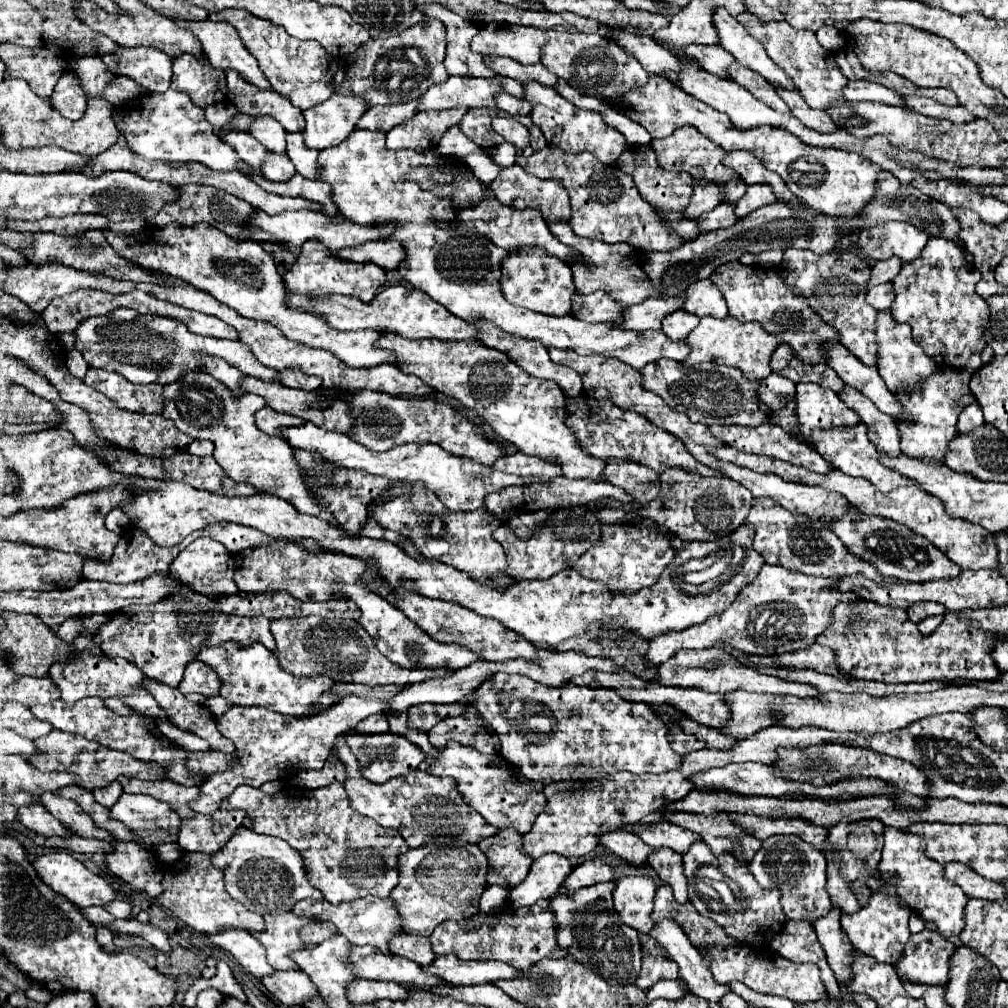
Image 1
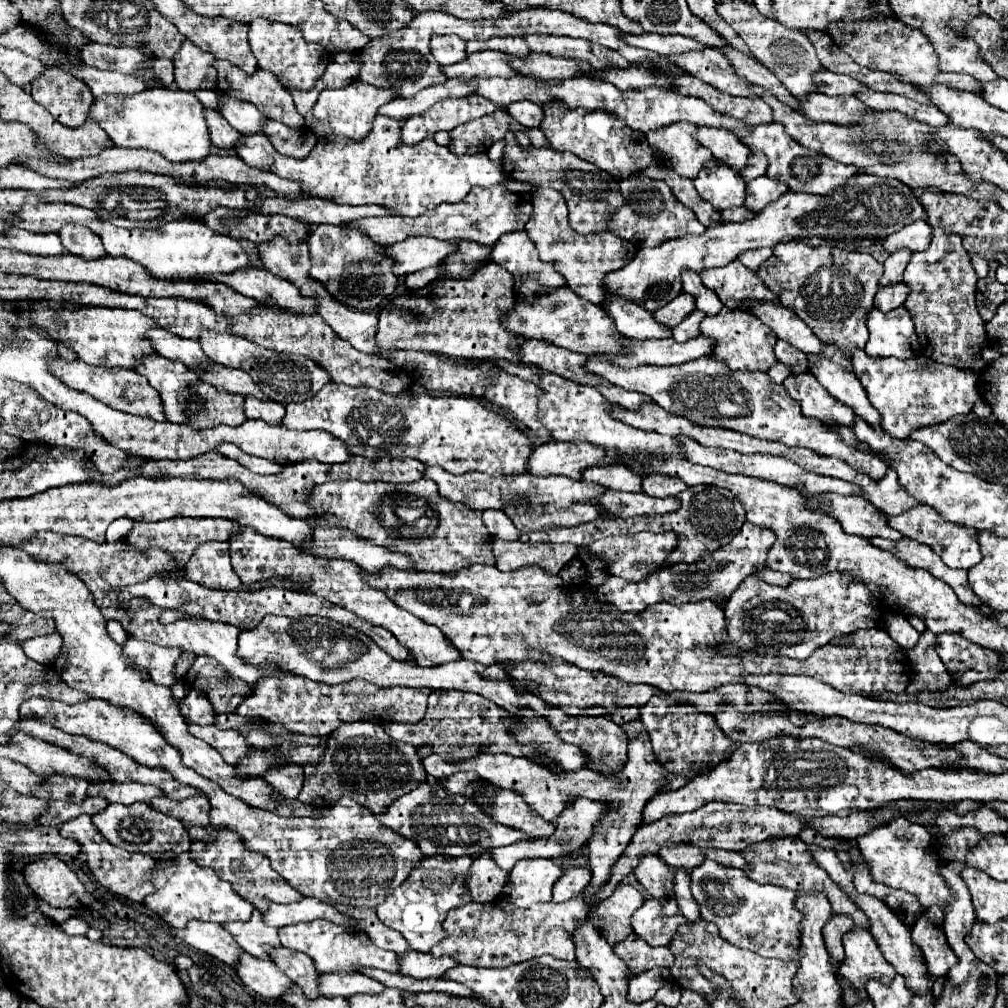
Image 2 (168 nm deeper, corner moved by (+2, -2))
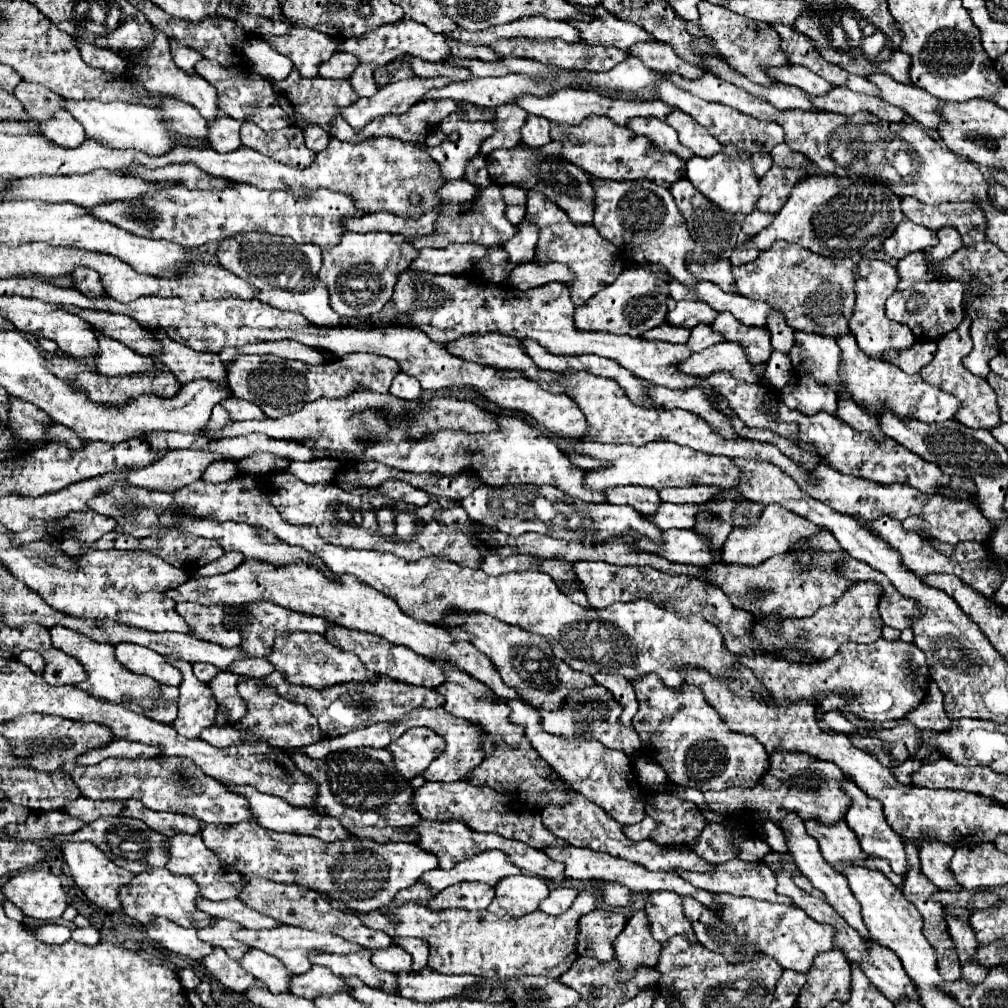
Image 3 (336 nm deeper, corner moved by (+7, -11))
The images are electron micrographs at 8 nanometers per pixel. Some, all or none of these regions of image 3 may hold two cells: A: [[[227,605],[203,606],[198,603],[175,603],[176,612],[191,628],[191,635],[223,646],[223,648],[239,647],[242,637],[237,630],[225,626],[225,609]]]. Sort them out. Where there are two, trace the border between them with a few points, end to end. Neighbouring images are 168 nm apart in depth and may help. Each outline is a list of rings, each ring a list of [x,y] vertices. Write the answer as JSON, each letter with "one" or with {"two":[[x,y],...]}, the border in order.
{"A":"one"}

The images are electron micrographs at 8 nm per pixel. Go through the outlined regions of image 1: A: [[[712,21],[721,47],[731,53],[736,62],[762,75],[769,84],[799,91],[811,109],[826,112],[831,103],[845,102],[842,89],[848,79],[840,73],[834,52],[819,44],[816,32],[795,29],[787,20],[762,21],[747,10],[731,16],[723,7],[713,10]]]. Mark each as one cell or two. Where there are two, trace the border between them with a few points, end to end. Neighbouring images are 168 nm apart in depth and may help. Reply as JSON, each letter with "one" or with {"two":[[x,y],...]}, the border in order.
{"A":{"two":[[736,16],[736,20],[762,45],[766,54],[782,70],[796,89]]}}

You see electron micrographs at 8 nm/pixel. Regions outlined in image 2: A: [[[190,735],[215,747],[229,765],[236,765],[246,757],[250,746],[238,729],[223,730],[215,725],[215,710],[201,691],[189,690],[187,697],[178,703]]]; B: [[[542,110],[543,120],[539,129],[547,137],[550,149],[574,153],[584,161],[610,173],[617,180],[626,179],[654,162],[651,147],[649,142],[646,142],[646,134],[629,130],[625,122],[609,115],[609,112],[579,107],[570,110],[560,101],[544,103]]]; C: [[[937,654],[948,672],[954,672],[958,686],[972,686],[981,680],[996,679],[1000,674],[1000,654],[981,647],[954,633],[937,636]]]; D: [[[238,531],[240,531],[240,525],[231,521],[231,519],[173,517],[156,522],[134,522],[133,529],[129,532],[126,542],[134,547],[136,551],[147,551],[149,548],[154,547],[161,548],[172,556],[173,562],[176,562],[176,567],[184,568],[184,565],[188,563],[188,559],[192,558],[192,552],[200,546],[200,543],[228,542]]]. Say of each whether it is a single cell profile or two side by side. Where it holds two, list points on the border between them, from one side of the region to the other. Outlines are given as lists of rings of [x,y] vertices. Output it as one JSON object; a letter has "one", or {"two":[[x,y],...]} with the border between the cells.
{"A":{"two":[[185,719],[203,725],[214,724]]},"B":"one","C":"one","D":"one"}

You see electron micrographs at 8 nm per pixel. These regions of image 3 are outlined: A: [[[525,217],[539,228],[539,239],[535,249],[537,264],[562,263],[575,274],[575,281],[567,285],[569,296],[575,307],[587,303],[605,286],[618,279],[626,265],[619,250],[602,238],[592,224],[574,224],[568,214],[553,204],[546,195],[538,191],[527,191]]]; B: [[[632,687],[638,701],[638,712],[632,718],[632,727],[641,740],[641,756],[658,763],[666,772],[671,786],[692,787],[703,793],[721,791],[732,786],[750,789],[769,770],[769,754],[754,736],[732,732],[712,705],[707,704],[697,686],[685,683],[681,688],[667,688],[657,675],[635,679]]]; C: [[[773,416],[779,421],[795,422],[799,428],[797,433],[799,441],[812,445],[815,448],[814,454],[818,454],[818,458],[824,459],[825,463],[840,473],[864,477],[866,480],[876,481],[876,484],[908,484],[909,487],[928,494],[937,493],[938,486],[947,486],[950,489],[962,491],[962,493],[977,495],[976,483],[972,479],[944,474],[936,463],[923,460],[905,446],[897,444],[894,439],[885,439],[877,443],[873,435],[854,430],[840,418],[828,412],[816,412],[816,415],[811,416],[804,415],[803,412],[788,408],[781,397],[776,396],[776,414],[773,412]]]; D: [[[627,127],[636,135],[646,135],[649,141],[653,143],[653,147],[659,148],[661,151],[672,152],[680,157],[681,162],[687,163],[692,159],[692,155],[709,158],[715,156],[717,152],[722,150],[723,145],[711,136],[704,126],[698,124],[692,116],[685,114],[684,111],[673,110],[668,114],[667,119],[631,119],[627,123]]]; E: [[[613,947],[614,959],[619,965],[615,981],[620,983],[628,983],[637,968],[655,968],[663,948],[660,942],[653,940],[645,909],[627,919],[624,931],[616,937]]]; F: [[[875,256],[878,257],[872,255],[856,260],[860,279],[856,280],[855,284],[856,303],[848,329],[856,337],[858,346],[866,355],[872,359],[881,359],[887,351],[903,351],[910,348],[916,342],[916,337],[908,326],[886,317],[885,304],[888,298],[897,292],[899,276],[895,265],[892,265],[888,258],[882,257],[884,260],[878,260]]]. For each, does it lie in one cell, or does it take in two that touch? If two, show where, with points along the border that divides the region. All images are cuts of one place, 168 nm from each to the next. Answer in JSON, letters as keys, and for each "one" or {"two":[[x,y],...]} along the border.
{"A":"one","B":"one","C":"one","D":{"two":[[663,121],[677,133],[677,139],[693,154]]},"E":"one","F":"one"}

